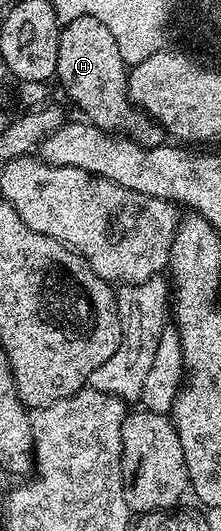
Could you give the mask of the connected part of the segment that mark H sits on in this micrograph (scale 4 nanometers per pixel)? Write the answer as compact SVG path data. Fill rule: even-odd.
M76 17L65 24L59 33L59 63L57 81L62 82L66 95L83 111L94 126L121 133L144 147L157 147L163 142L164 132L158 123L143 113L130 100L127 91L128 64L116 49L116 37L108 33L108 25L96 17Z

